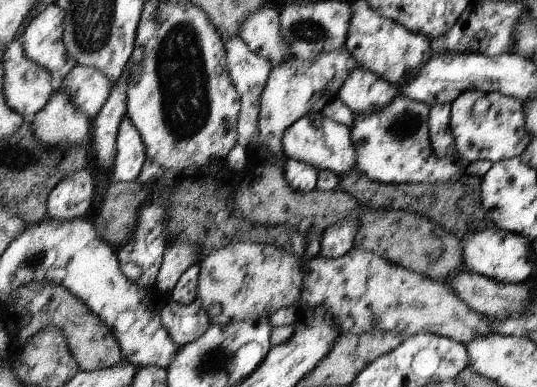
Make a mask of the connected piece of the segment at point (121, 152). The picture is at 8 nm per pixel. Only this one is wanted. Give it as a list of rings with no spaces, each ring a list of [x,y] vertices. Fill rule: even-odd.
[[[126,115],[118,129],[117,156],[112,167],[113,181],[137,181],[146,158],[146,144],[134,122]]]

